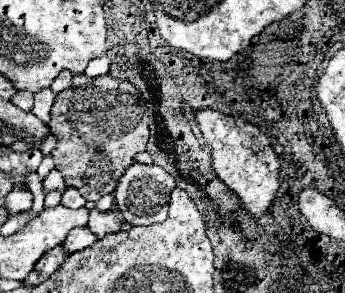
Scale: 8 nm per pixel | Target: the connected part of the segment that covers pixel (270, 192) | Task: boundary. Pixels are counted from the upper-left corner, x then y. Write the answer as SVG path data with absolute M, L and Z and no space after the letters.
M199 110L195 114L197 124L203 132L205 142L211 146L213 170L215 174L243 200L243 208L261 216L271 206L277 188L279 188L279 156L273 152L269 138L249 122L233 120L233 116L215 112L215 110Z

